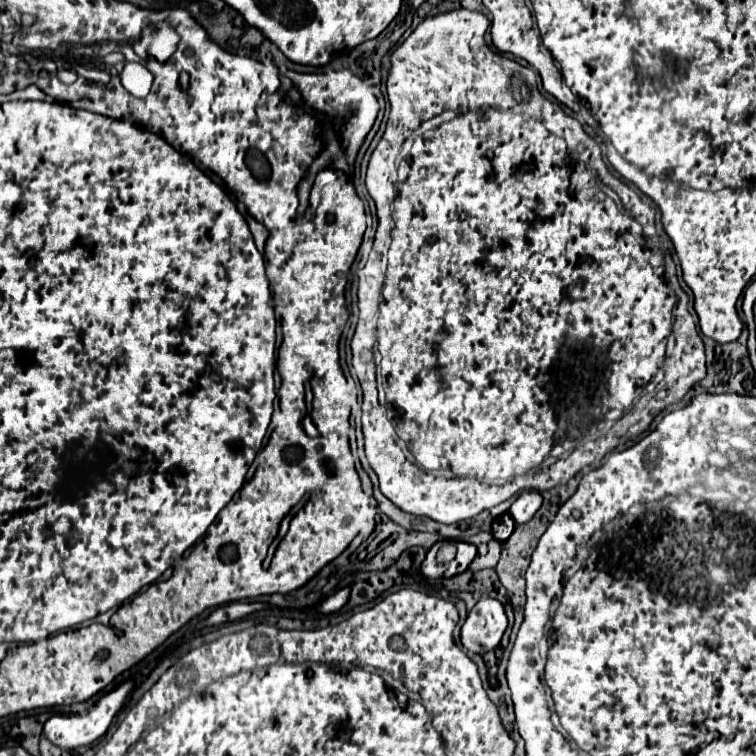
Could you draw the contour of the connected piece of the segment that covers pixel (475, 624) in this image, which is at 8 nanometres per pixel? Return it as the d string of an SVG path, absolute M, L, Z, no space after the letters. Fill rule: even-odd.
M479 599L461 627L461 643L473 653L487 653L501 643L507 615L497 599Z

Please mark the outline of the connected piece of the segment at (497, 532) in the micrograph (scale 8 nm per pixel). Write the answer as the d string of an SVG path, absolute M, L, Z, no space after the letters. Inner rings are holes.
M505 513L493 521L493 537L497 537L499 541L507 541L509 535L513 533L513 529L515 529L515 521L509 513Z

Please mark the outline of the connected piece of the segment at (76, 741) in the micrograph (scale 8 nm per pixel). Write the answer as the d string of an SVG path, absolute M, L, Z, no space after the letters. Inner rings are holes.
M132 681L122 683L121 687L117 687L113 693L103 695L101 701L99 701L95 707L91 707L87 713L72 715L53 714L51 719L47 719L42 735L45 735L53 745L57 745L57 747L61 747L61 749L77 749L77 747L81 747L81 745L89 745L89 743L97 741L97 739L101 739L101 737L105 735L105 731L109 729L115 713L120 711L125 705L128 695L130 695L134 687Z

